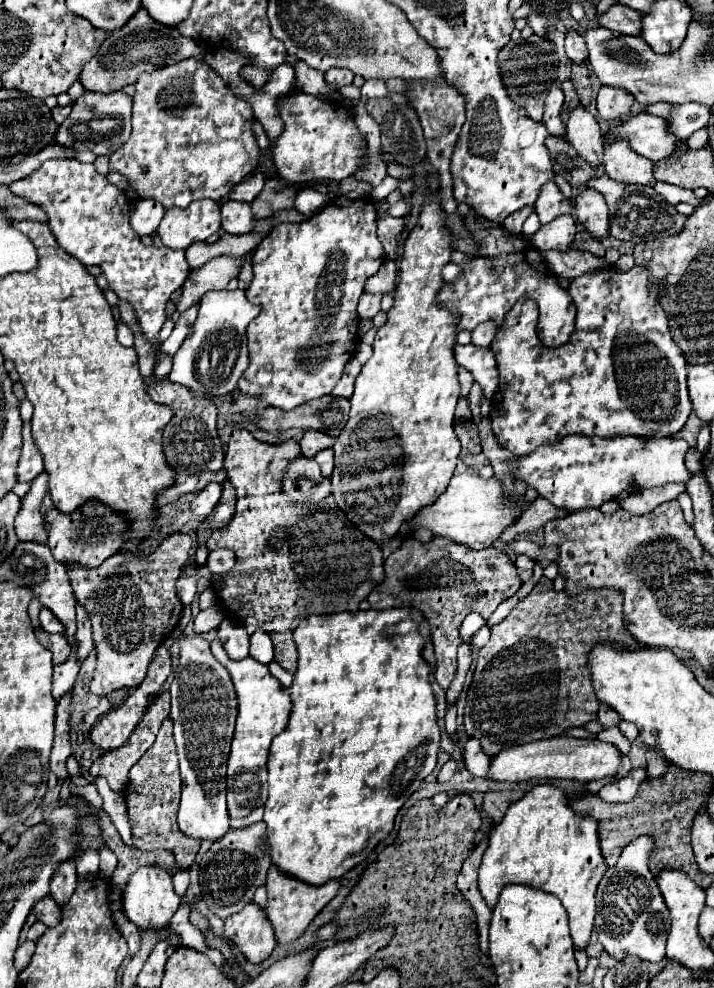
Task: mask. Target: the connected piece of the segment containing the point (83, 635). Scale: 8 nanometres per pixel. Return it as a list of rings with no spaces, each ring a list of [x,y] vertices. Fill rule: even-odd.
[[[77,601],[75,605],[77,609],[77,641],[79,641],[79,649],[77,659],[79,663],[83,663],[87,659],[87,653],[93,649],[93,635],[91,635],[91,621],[89,621],[89,613],[85,611],[85,607]]]

